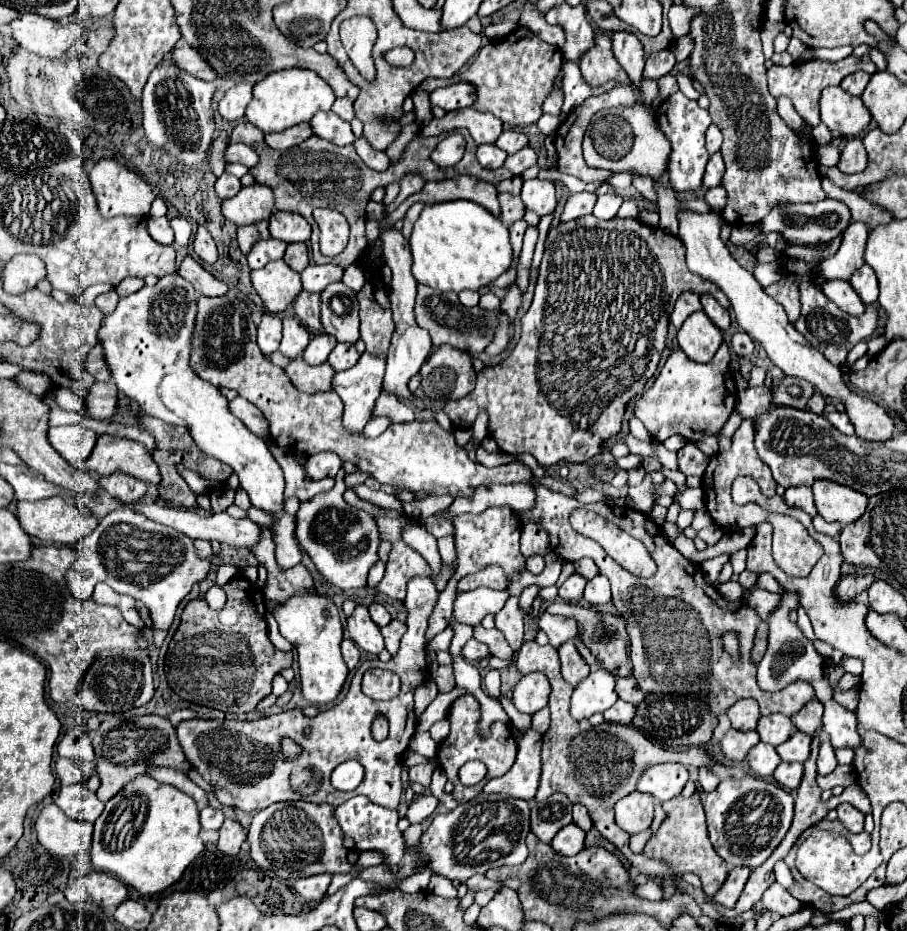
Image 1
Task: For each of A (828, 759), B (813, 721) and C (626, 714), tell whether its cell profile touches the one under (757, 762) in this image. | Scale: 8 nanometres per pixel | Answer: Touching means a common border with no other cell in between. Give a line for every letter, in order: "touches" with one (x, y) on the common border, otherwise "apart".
A: apart
B: apart
C: apart

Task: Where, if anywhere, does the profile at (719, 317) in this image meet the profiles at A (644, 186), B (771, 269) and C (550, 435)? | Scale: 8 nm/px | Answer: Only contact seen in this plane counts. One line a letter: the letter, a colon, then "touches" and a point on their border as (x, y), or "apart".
A: apart
B: apart
C: touches (715, 300)

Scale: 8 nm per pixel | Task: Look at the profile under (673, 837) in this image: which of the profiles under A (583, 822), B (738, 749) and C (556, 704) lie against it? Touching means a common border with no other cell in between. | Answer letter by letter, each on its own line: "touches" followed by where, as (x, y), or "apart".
A: apart
B: apart
C: touches (663, 862)

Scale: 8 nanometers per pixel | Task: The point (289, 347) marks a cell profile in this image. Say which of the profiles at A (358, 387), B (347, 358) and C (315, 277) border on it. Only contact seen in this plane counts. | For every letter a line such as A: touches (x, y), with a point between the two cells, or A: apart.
A: apart
B: apart
C: apart

